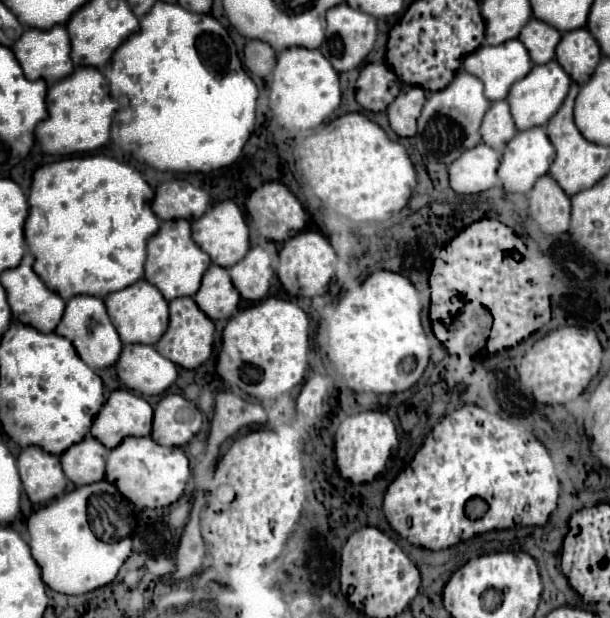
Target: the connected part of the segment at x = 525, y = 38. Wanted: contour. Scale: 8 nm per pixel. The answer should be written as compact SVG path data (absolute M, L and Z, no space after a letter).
M531 18L529 24L519 34L519 40L527 46L533 64L547 64L549 60L553 60L559 38L561 38L559 30L547 26L543 20L537 18Z

